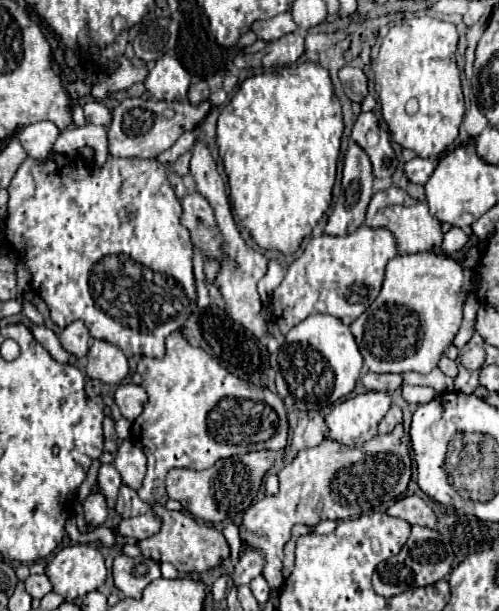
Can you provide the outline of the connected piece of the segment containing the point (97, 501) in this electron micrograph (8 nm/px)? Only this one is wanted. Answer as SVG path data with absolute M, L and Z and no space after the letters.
M92 491L92 495L88 495L88 499L84 501L84 517L88 527L100 527L108 517L106 501L96 491Z

